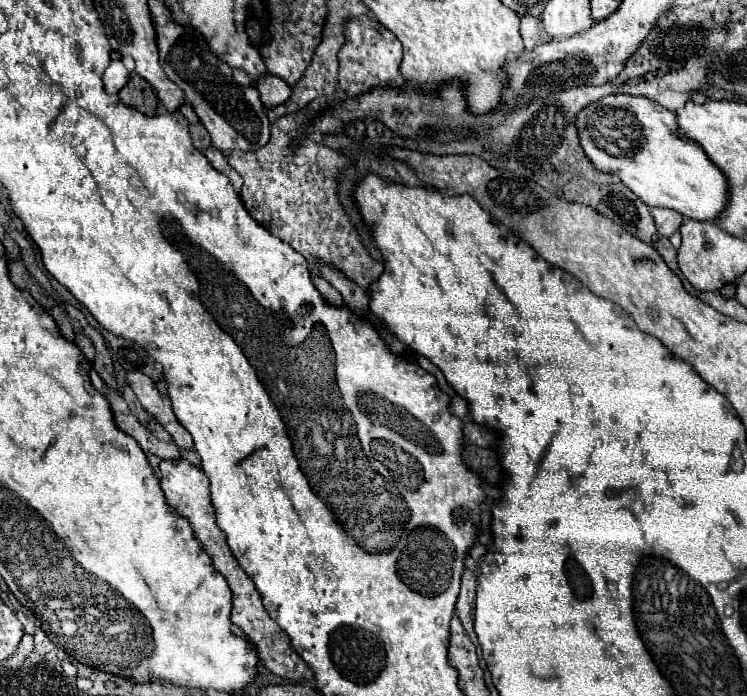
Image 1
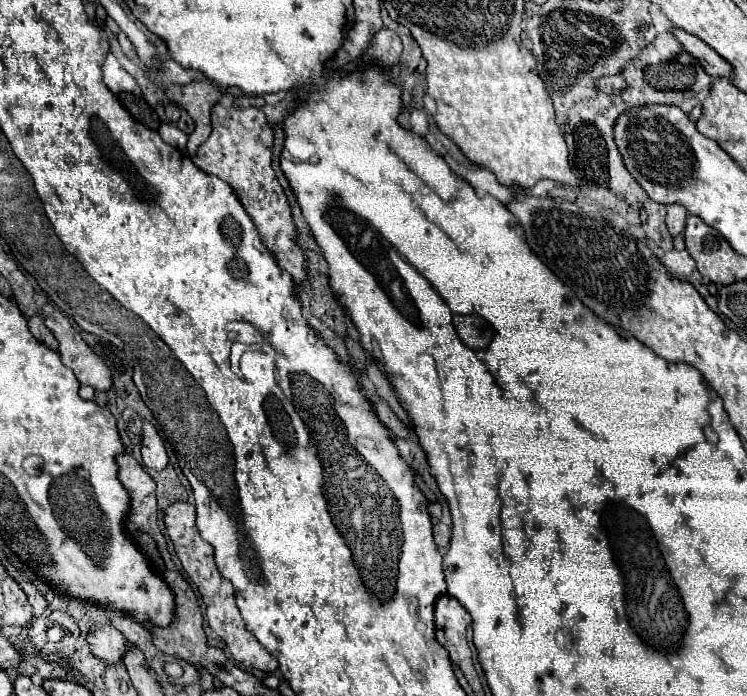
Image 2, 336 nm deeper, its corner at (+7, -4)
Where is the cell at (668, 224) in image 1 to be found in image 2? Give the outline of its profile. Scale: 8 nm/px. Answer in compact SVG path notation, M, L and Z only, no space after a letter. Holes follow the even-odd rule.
M678 204L668 206L668 214L666 214L666 228L668 228L670 236L678 236L678 234L684 230L686 218L688 218L688 212L686 212L686 208L684 208L684 206L678 206Z

